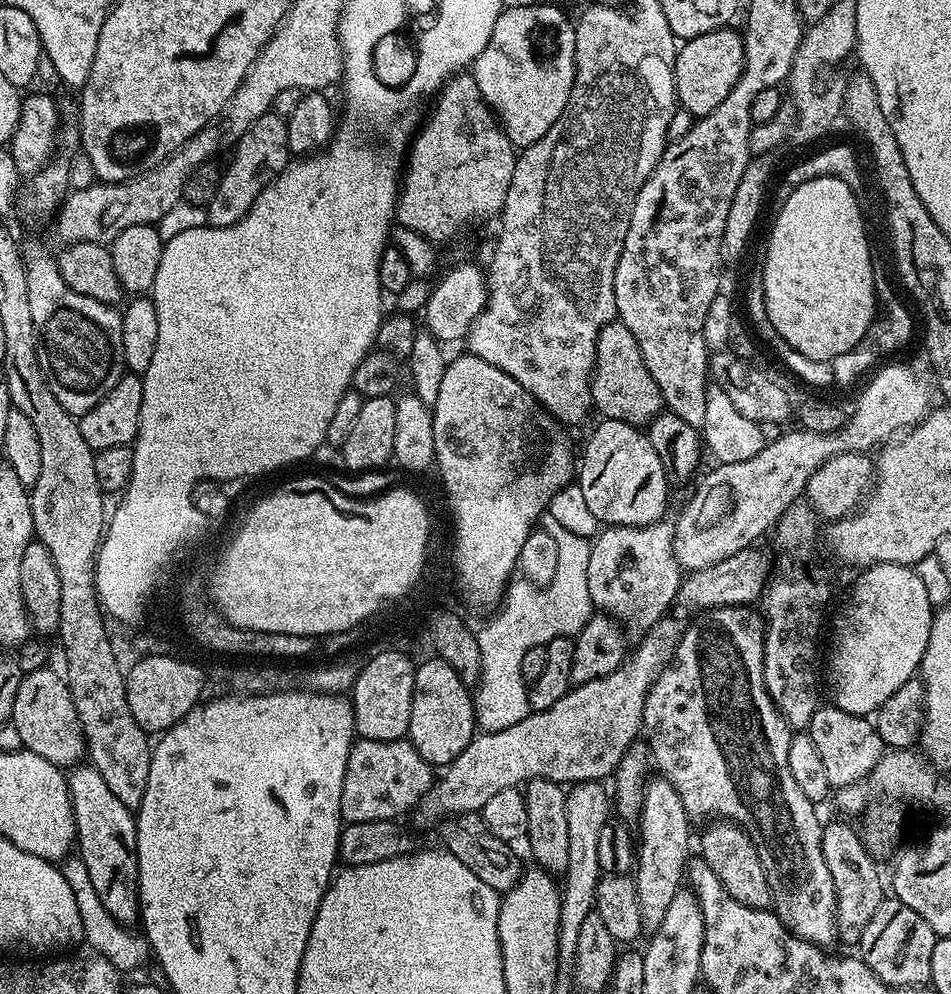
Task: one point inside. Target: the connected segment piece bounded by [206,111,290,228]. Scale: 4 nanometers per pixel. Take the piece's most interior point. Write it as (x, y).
(262, 153)

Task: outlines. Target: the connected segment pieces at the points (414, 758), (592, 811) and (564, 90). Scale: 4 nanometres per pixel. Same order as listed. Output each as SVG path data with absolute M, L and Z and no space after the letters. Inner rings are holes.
M357 739L350 750L346 778L342 782L341 821L374 822L396 820L413 811L431 790L434 783L433 765L427 764L407 739L381 740Z
M587 780L581 784L571 785L567 789L566 826L570 830L570 855L566 861L566 870L562 874L560 890L560 925L558 926L558 958L561 969L572 967L572 960L578 950L578 933L586 914L594 911L596 891L602 875L598 866L598 838L602 826L610 819L614 804L610 792L598 780ZM609 811L609 812L608 812Z
M551 2L505 7L486 50L470 65L482 98L496 114L512 147L523 150L538 142L558 122L576 77L576 25Z

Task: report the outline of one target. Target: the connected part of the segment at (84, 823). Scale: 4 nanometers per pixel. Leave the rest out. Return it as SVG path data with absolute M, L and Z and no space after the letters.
M84 762L73 767L67 773L68 793L72 799L74 810L74 824L76 826L76 843L78 857L89 871L98 892L98 898L114 919L125 926L132 926L140 918L140 887L138 886L138 866L136 865L136 818L133 809L122 806L118 797L110 791L110 786L102 779L102 774L92 767L91 763Z

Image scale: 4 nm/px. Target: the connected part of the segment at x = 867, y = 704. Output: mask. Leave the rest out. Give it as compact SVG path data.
M869 564L867 568L859 573L860 577L852 584L852 589L848 592L848 601L840 608L840 613L836 616L836 621L831 621L830 632L832 628L832 649L826 652L826 680L832 683L832 700L831 703L837 708L846 710L850 714L871 717L902 686L907 680L913 679L919 673L920 663L926 654L926 644L930 642L930 626L934 615L934 607L931 598L926 594L926 585L917 574L915 567L906 564Z

